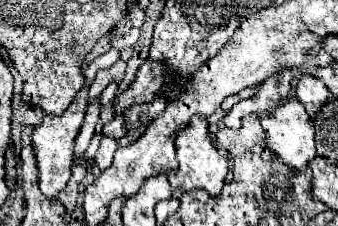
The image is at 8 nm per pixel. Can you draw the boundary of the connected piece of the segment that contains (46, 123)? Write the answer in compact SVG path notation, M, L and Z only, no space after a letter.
M89 83L83 85L83 89L75 95L73 103L67 107L67 111L59 117L45 117L43 123L33 131L33 145L37 151L37 163L39 163L39 187L43 195L47 197L57 197L61 191L65 191L65 185L71 177L71 167L73 167L73 157L75 157L75 137L81 129L87 103L89 103Z

